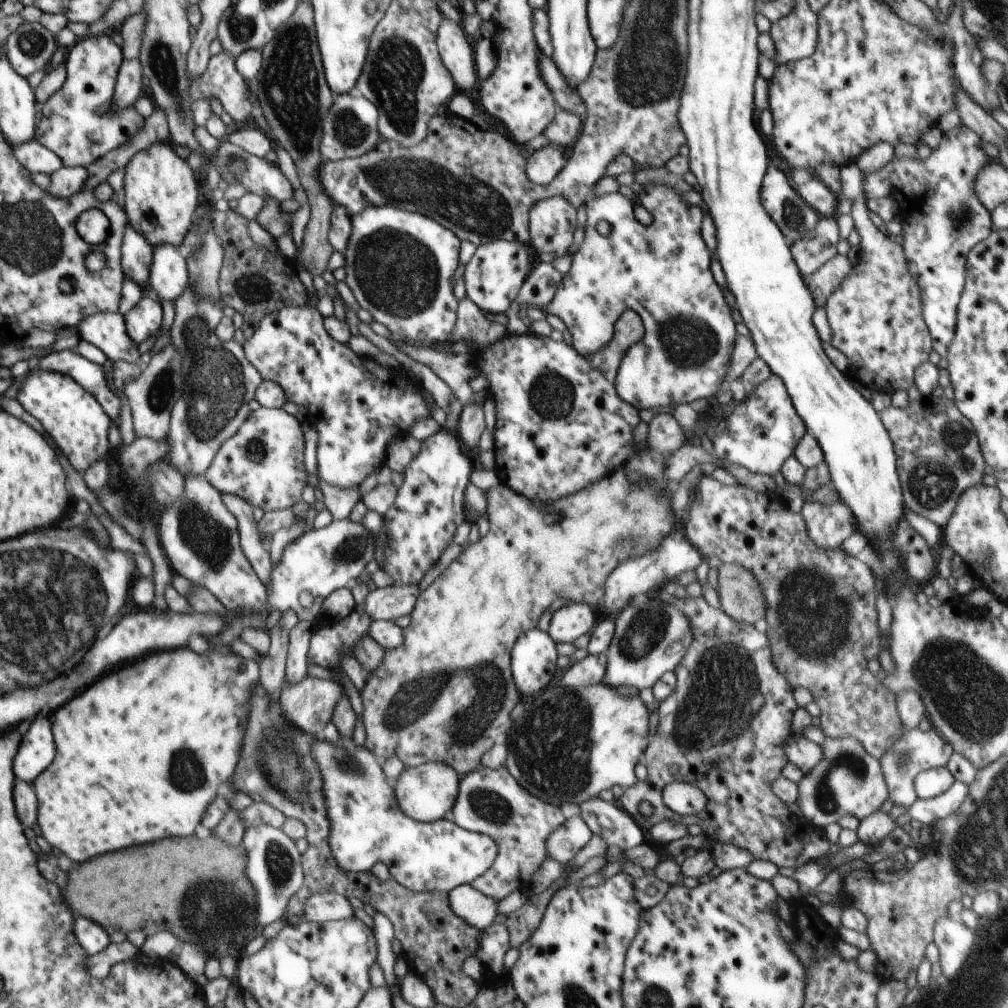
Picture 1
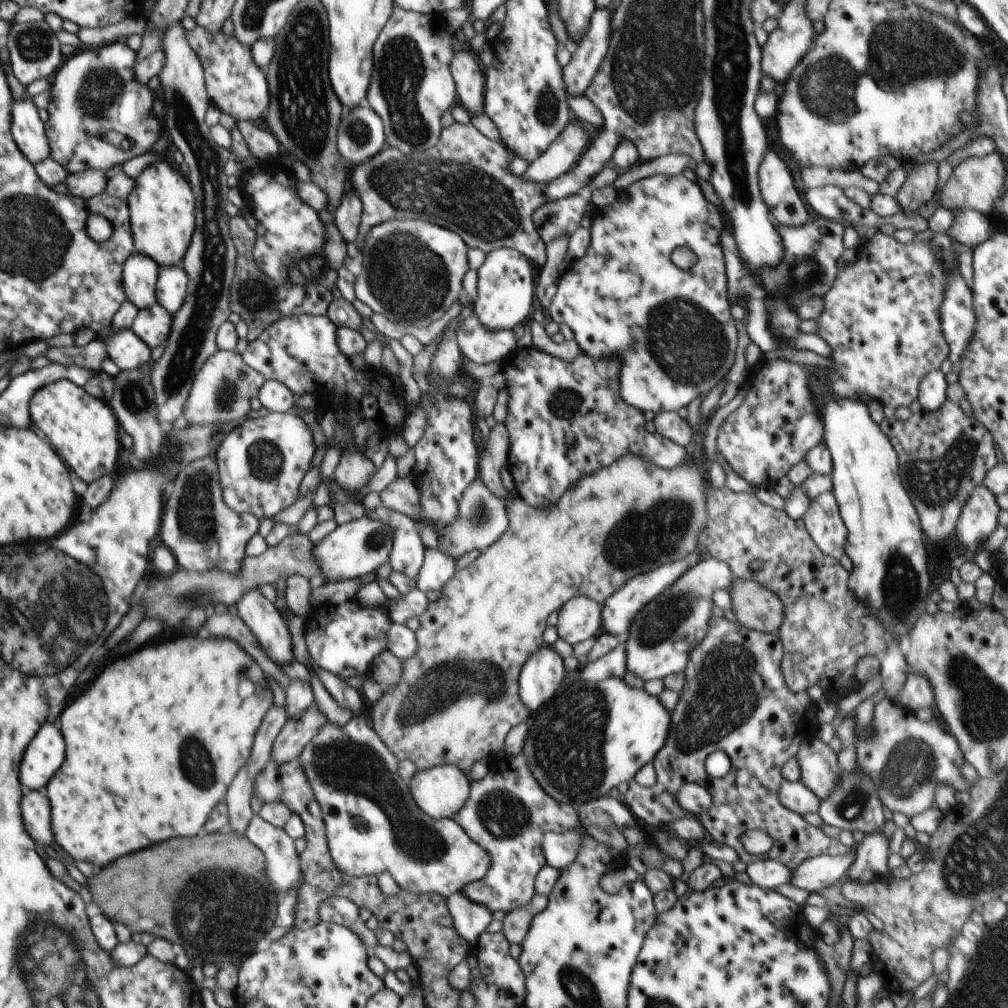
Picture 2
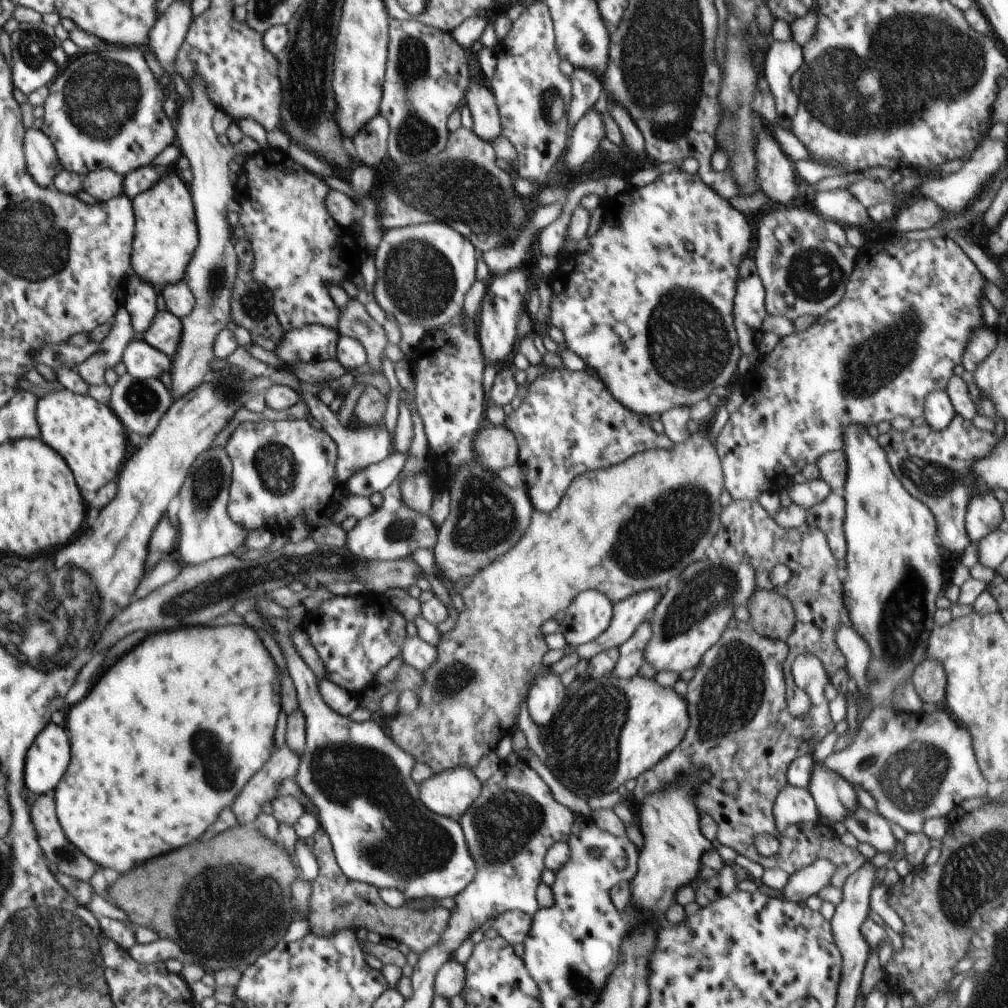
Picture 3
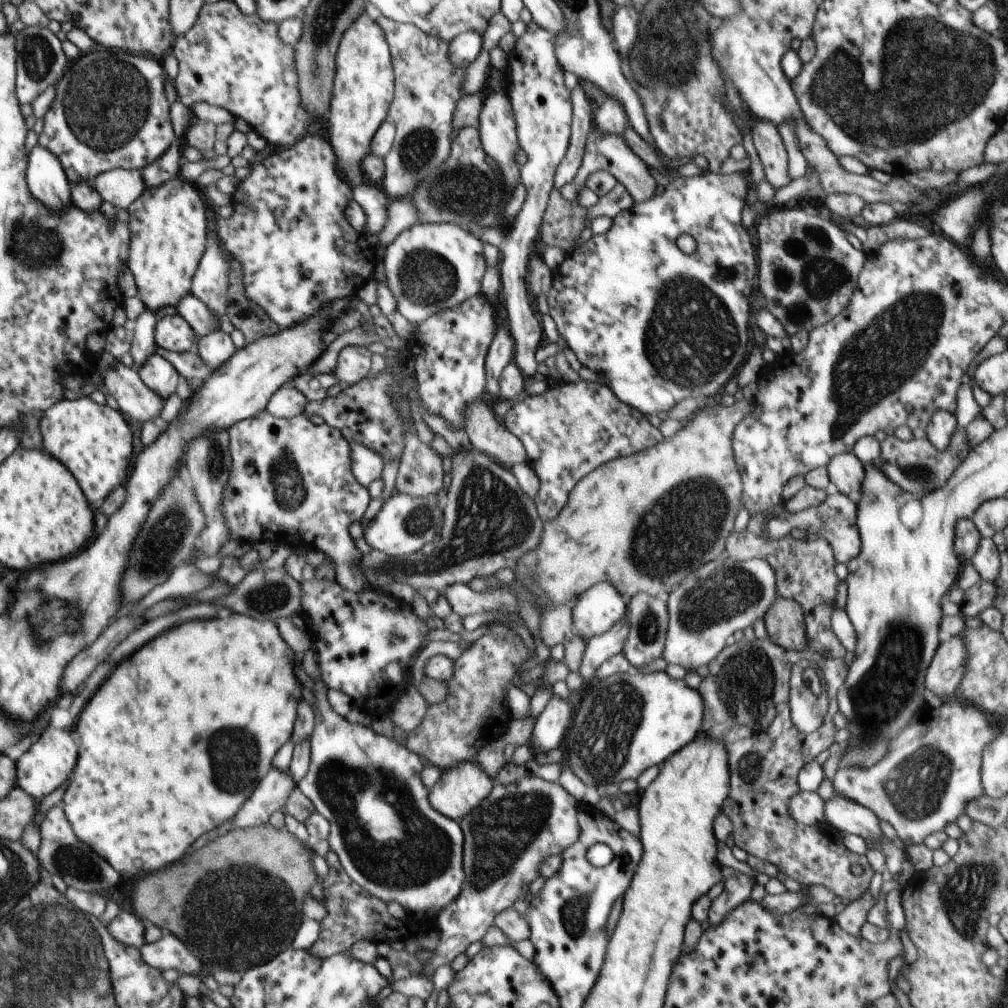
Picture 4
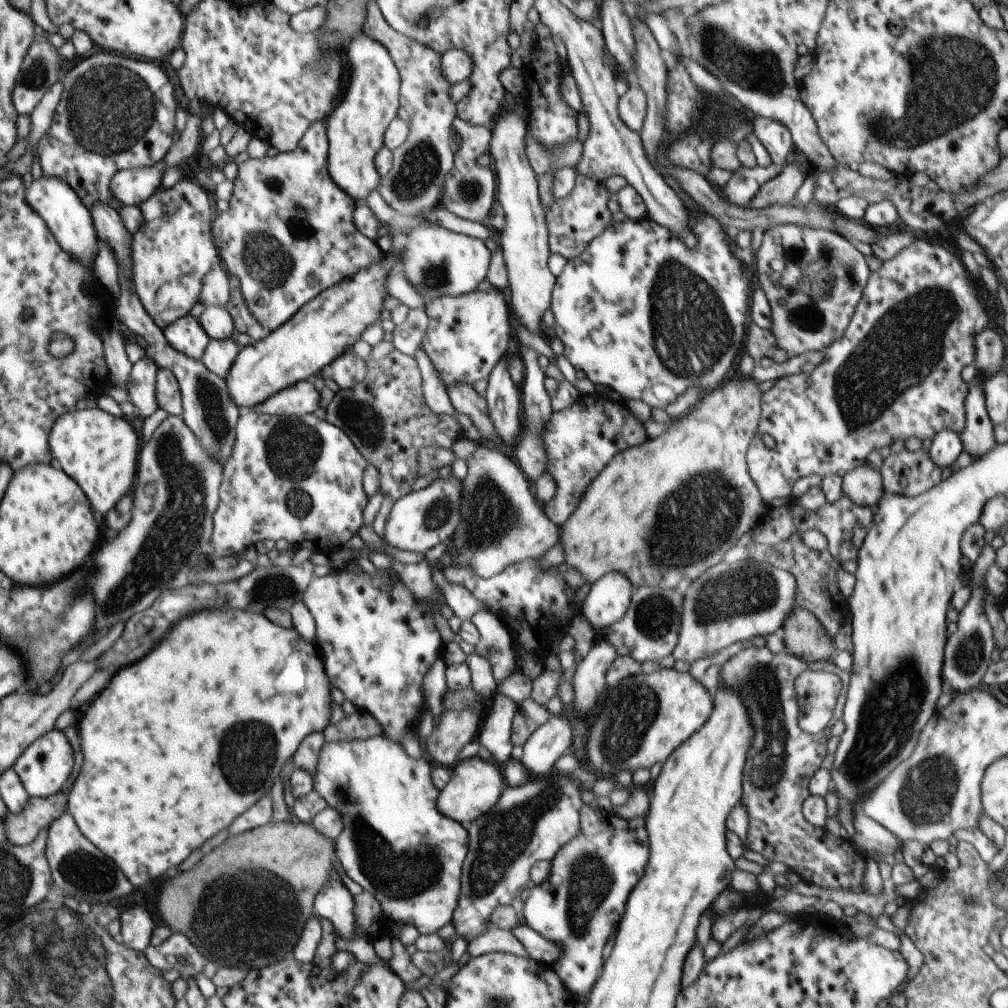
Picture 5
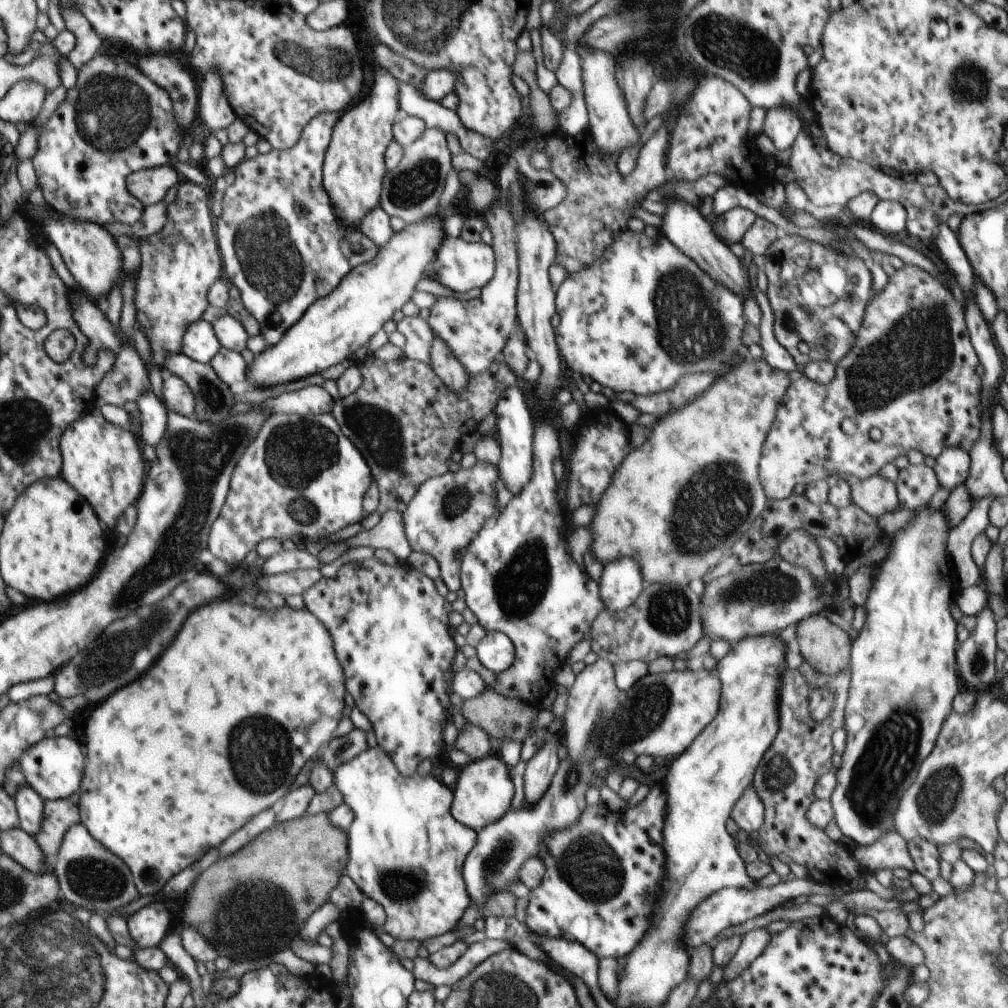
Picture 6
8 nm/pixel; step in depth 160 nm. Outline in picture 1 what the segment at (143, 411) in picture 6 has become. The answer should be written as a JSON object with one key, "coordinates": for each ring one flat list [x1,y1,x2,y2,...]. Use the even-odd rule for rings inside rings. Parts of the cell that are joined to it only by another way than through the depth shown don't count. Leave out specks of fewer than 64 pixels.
{"coordinates":[[128,226,121,242,121,270,138,286,144,287,150,278,153,247,137,230]]}

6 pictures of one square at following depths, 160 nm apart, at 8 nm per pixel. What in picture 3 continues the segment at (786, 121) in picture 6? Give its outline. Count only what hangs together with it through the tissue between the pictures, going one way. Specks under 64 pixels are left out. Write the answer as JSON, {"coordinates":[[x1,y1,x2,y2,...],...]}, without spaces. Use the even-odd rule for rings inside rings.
{"coordinates":[[762,134,755,146,756,183,769,198,770,206,793,204,797,196,796,174,788,155,770,134]]}

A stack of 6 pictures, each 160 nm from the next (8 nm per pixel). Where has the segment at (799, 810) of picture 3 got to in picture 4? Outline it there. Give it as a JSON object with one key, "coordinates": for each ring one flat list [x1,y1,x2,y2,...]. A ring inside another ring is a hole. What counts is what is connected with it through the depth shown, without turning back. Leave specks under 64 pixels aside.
{"coordinates":[[800,791,788,803,789,813,796,822,803,825,816,825,825,819,825,801,816,793]]}

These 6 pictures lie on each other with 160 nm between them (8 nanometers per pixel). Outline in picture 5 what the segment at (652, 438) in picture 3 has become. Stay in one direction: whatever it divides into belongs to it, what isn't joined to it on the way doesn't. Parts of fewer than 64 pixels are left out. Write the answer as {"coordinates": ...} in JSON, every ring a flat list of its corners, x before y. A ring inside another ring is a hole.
{"coordinates":[[581,395,575,404,563,412,554,412,541,433,547,452,547,472,557,484,555,496,546,503,546,516,562,526,580,504,586,488,599,472,627,448,641,445,648,436,643,423,632,416,621,400,612,401,602,395]]}

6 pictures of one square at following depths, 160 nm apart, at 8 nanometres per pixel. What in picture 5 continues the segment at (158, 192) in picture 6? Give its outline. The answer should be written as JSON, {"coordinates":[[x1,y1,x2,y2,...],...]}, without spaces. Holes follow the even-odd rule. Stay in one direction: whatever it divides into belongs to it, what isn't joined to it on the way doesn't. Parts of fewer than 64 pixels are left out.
{"coordinates":[[160,165,119,170,111,180,111,191,123,205,140,206,161,186,164,170]]}

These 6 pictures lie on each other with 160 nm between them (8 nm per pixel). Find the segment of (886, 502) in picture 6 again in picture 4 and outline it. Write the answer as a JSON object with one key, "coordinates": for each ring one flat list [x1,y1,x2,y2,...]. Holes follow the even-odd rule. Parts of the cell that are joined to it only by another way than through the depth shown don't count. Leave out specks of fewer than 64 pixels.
{"coordinates":[[852,452,837,455,826,467,829,479,840,493,849,496,854,502,861,499,865,467]]}

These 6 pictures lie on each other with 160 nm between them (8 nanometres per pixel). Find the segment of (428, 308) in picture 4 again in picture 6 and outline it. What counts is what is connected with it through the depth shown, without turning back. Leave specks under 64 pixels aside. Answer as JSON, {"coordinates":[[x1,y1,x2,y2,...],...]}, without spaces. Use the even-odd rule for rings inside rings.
{"coordinates":[[446,236,443,245,438,249,435,261,425,274,454,292,468,292,468,290,486,286,492,280,494,273,495,254,491,245,484,241,468,243,460,236]]}

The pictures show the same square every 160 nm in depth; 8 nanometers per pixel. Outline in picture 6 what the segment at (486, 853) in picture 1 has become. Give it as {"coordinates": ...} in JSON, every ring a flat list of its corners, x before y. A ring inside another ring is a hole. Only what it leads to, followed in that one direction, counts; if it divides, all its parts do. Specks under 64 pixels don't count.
{"coordinates":[[379,746,374,748,370,747,366,752,359,754,356,758,350,759,346,764,339,766,333,773,333,784,340,789,340,792,343,794,343,802,352,808,355,814,350,828,346,831,349,840,349,859,345,868,345,874,354,881,354,884,366,894,366,896,382,904,386,913,386,921,381,929,395,939,418,941,420,944,422,944,424,940,428,940,428,938,434,938,434,936,439,937,446,934,446,932,454,931,454,927,462,918,464,910,468,908,471,901,464,882,463,864,468,853,476,844,477,832,472,830,469,826,458,822,452,816,452,789,448,788,441,781,435,780,432,774,428,776,419,776,417,773,414,773,412,776,405,777,403,774,400,774,400,771,387,755,387,752,384,752]]}

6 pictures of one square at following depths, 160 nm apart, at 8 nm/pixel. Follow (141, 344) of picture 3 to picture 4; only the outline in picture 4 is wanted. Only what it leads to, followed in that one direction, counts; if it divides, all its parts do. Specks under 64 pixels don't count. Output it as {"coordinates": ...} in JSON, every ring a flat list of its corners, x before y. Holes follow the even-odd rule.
{"coordinates":[[157,352,142,365,137,372,146,386,154,391,165,402,169,396,176,393,180,380,179,372,171,362,162,358]]}

